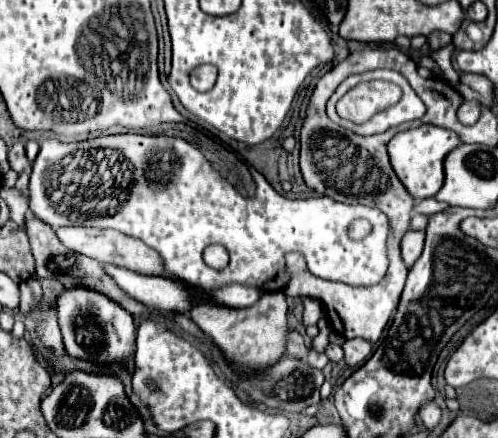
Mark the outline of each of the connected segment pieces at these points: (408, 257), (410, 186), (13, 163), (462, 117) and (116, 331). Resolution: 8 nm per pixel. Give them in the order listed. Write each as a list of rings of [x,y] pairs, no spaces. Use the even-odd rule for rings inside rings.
[[[408,230],[400,242],[400,250],[402,250],[402,260],[406,262],[406,266],[410,268],[418,256],[422,254],[422,246],[424,246],[424,232],[414,232]]]
[[[424,124],[420,128],[396,134],[388,142],[388,156],[390,156],[390,164],[392,164],[394,172],[398,172],[398,180],[402,182],[402,186],[406,186],[408,194],[414,200],[424,200],[424,198],[434,196],[442,188],[444,158],[450,150],[454,150],[460,144],[462,142],[458,140],[458,136],[450,134],[450,130]]]
[[[16,142],[10,150],[8,150],[8,162],[10,162],[10,168],[16,170],[18,174],[22,170],[28,168],[28,158],[26,158],[26,152],[24,152],[24,144],[22,142]]]
[[[464,100],[464,104],[458,108],[458,120],[462,124],[474,124],[480,116],[480,102],[478,100]]]
[[[86,288],[64,290],[58,298],[58,326],[62,332],[64,348],[74,358],[88,358],[98,364],[126,362],[132,354],[136,330],[134,318],[122,306],[112,302],[100,292]]]

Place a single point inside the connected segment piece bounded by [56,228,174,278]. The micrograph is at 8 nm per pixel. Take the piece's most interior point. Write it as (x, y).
(112, 247)

